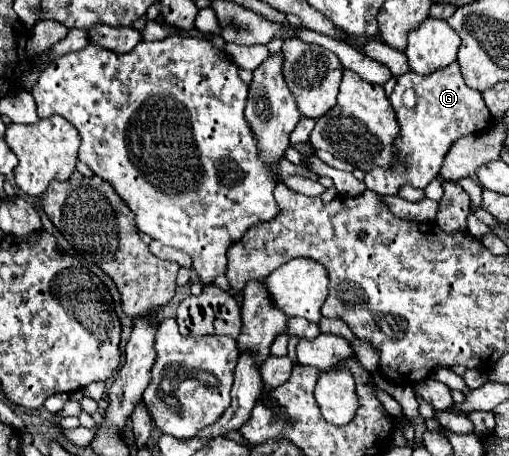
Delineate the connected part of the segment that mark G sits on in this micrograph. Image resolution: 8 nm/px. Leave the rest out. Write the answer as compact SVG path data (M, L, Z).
M457 62L439 68L429 76L419 76L415 72L399 76L389 102L399 122L399 136L393 142L399 160L391 168L369 170L363 180L369 190L381 196L399 194L399 188L405 184L413 188L425 188L437 176L443 156L457 138L481 132L491 126L491 114L481 92L471 90L463 82Z

